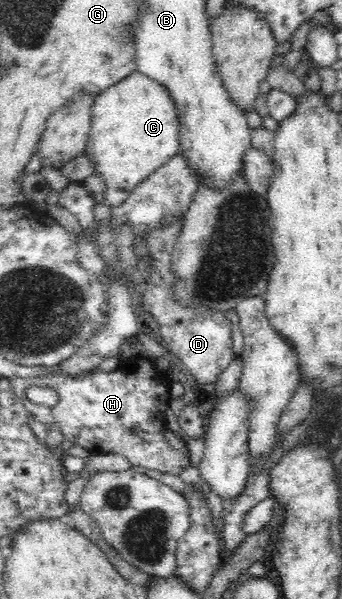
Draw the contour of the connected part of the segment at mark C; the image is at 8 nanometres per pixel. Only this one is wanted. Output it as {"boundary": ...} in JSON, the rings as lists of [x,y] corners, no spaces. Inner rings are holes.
{"boundary":[[[135,70],[94,99],[91,115],[85,150],[95,163],[93,171],[105,178],[104,204],[117,207],[136,185],[179,152],[179,114],[165,86]]]}

